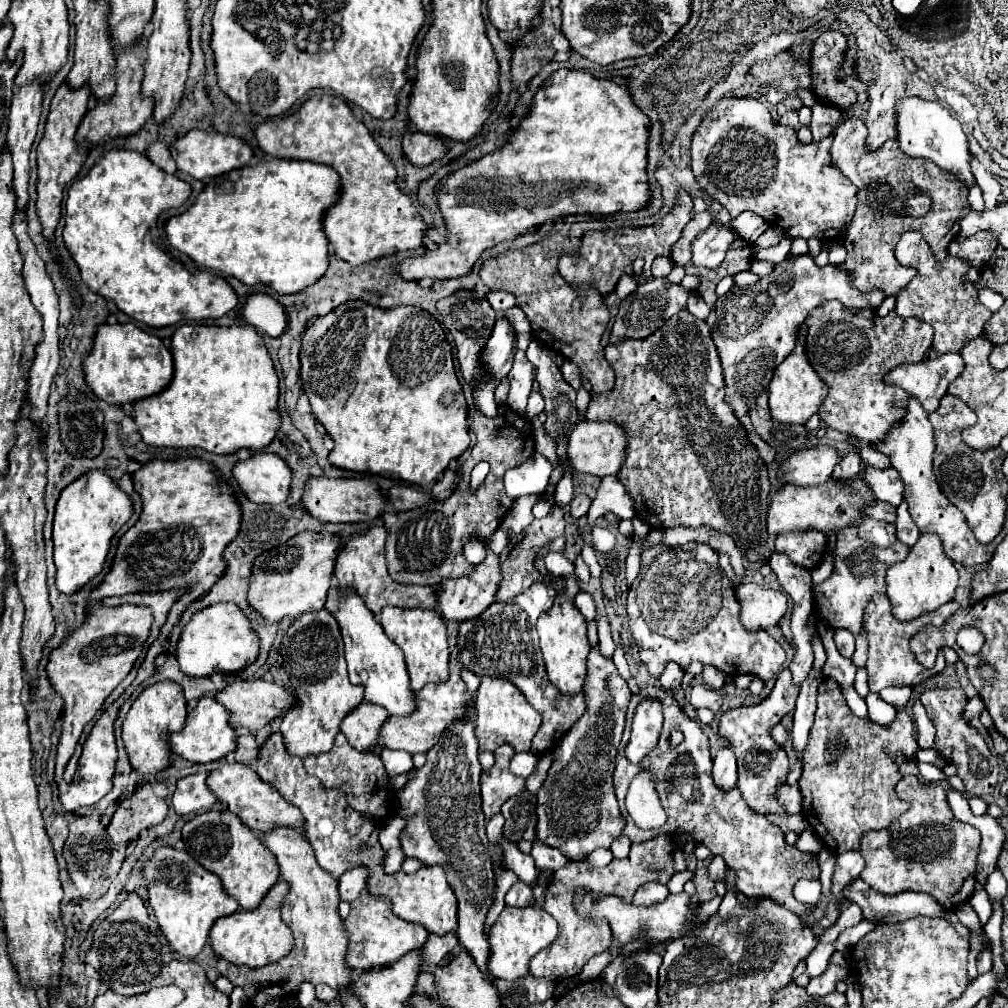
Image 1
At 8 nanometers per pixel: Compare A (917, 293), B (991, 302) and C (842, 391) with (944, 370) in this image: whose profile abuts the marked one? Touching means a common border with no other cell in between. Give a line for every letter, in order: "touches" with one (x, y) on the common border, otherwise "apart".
A: touches (943, 353)
B: apart
C: touches (898, 366)

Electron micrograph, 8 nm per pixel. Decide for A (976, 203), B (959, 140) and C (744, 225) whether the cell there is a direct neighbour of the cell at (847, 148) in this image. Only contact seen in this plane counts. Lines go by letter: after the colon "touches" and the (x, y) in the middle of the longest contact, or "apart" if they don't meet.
A: touches (967, 198)
B: touches (932, 161)
C: apart

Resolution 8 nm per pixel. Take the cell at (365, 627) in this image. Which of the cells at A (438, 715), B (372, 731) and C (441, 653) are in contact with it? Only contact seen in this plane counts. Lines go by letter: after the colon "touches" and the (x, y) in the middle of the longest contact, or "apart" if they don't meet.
A: touches (409, 713)
B: touches (378, 704)
C: touches (400, 649)

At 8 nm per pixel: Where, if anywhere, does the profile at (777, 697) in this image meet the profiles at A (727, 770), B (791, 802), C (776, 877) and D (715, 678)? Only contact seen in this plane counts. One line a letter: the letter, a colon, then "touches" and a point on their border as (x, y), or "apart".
A: touches (735, 761)
B: touches (777, 799)
C: touches (747, 803)
D: apart

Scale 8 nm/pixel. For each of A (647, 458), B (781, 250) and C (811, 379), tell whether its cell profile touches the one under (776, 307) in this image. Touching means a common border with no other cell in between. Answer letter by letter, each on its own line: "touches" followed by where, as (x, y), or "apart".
A: touches (724, 396)
B: touches (783, 259)
C: touches (782, 361)

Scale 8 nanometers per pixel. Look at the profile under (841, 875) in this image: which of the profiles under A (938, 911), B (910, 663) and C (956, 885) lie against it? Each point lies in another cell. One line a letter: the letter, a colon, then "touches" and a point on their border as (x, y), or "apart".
A: touches (845, 888)
B: apart
C: touches (864, 862)

